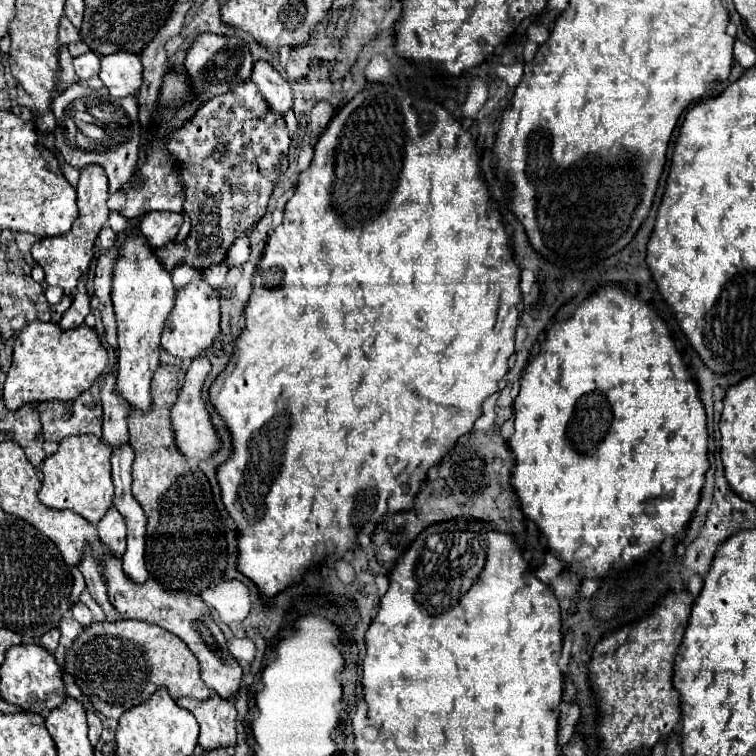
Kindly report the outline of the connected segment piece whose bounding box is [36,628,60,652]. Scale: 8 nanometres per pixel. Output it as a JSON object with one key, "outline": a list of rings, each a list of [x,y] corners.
{"outline":[[[54,628],[54,630],[52,630],[52,632],[48,632],[46,636],[36,638],[36,642],[42,642],[42,646],[46,646],[46,650],[48,650],[48,652],[54,652],[54,650],[58,648],[58,644],[60,644],[60,630],[58,630],[58,628]]]}

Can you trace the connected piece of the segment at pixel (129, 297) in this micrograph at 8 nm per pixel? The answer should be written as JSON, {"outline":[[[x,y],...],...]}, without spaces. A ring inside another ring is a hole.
{"outline":[[[144,236],[128,238],[122,248],[118,262],[114,266],[114,284],[112,284],[112,302],[118,324],[118,374],[116,374],[116,392],[134,410],[150,412],[152,396],[150,384],[152,374],[158,368],[160,352],[160,334],[174,306],[174,284],[170,272],[156,260],[152,248]]]}

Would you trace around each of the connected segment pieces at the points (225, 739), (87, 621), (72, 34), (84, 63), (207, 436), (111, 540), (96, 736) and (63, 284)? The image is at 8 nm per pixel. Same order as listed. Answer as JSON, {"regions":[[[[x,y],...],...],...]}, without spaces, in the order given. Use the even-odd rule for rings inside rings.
{"regions":[[[[210,694],[208,700],[198,702],[194,698],[176,700],[178,706],[194,714],[200,724],[198,746],[202,752],[218,748],[236,748],[236,708],[234,702]]],[[[78,602],[78,604],[72,608],[72,614],[74,614],[74,620],[76,620],[84,630],[92,624],[92,612],[90,612],[82,602]]],[[[62,16],[62,24],[60,24],[60,44],[68,46],[72,42],[78,42],[80,36],[78,36],[78,30],[68,22],[66,16]]],[[[86,52],[74,58],[74,70],[80,76],[80,80],[90,80],[100,70],[100,58],[94,52]]],[[[204,354],[194,358],[186,372],[186,380],[180,390],[180,398],[172,406],[172,428],[174,428],[176,444],[178,444],[180,452],[218,452],[222,446],[220,436],[218,436],[218,432],[212,424],[212,418],[206,410],[206,404],[202,400],[202,386],[204,386],[208,372],[210,372],[210,360]]],[[[110,508],[106,512],[106,516],[96,524],[96,530],[98,530],[98,540],[106,544],[110,556],[122,558],[122,552],[126,548],[126,524],[116,508]]],[[[86,712],[86,718],[88,718],[88,738],[90,738],[92,746],[96,746],[100,740],[100,732],[102,732],[100,718],[94,712]]],[[[96,164],[86,166],[80,170],[80,182],[76,186],[76,203],[78,207],[78,218],[74,222],[74,226],[61,236],[44,237],[40,242],[36,242],[32,246],[32,258],[44,268],[46,274],[46,282],[50,286],[60,286],[64,290],[64,294],[72,294],[78,286],[78,280],[88,272],[90,262],[94,258],[94,240],[98,238],[98,232],[104,228],[104,224],[108,222],[108,180],[102,168],[98,168]]]]}

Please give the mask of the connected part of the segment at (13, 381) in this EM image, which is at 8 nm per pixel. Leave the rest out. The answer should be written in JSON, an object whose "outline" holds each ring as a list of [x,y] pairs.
{"outline":[[[30,322],[14,344],[14,360],[4,384],[4,402],[8,408],[18,410],[30,402],[74,400],[94,384],[106,364],[108,352],[94,328],[82,324],[72,330],[62,330],[54,322]]]}

